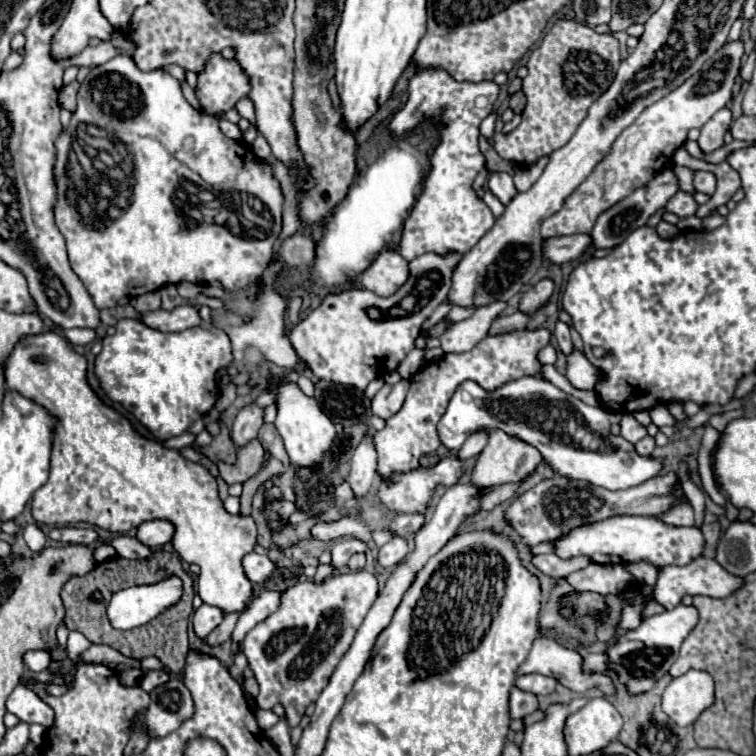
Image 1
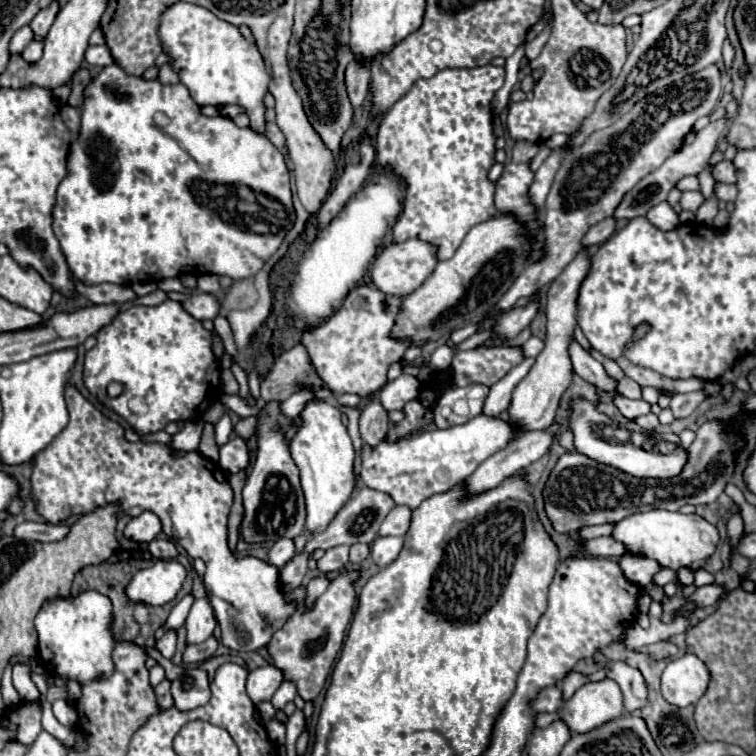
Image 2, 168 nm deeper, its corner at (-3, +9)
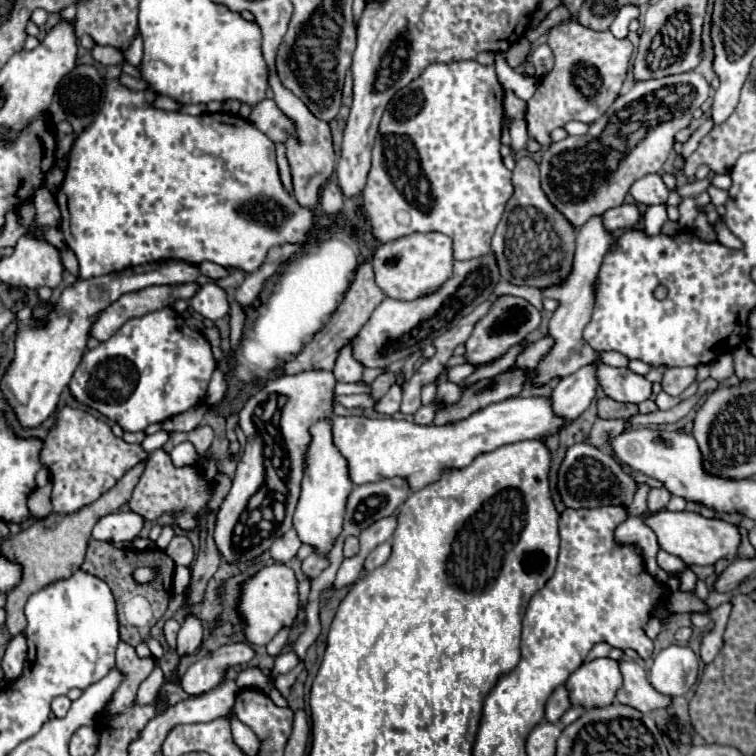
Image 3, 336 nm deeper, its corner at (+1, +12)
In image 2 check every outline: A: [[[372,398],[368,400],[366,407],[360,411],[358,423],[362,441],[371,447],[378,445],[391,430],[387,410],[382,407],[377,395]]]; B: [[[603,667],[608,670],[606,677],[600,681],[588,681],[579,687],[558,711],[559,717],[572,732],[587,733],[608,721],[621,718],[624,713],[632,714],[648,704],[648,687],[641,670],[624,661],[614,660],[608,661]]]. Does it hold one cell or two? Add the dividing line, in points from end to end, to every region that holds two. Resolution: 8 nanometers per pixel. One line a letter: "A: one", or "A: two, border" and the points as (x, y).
A: one
B: two, border (607, 676), (612, 678), (618, 685), (625, 712)

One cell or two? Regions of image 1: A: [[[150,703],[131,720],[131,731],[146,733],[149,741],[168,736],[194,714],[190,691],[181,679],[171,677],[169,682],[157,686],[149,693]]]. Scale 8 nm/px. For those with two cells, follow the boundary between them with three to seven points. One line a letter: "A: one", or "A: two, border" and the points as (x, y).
A: one

